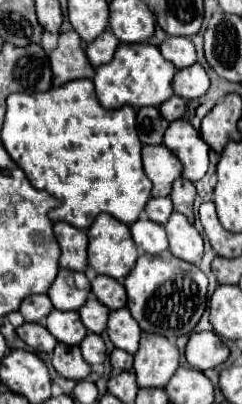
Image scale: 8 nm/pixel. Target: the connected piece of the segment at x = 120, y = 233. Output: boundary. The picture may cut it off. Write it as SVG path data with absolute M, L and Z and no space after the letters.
M98 216L88 230L88 266L96 274L124 280L138 260L130 228L112 216Z

